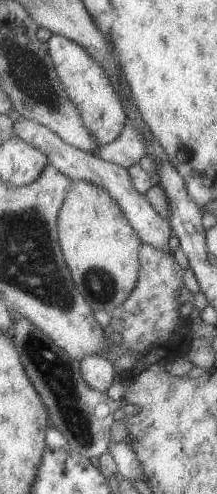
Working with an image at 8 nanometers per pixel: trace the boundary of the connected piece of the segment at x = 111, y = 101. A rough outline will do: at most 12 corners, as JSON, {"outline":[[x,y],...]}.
{"outline":[[79,43],[47,51],[81,121],[99,145],[127,121],[103,67]]}

